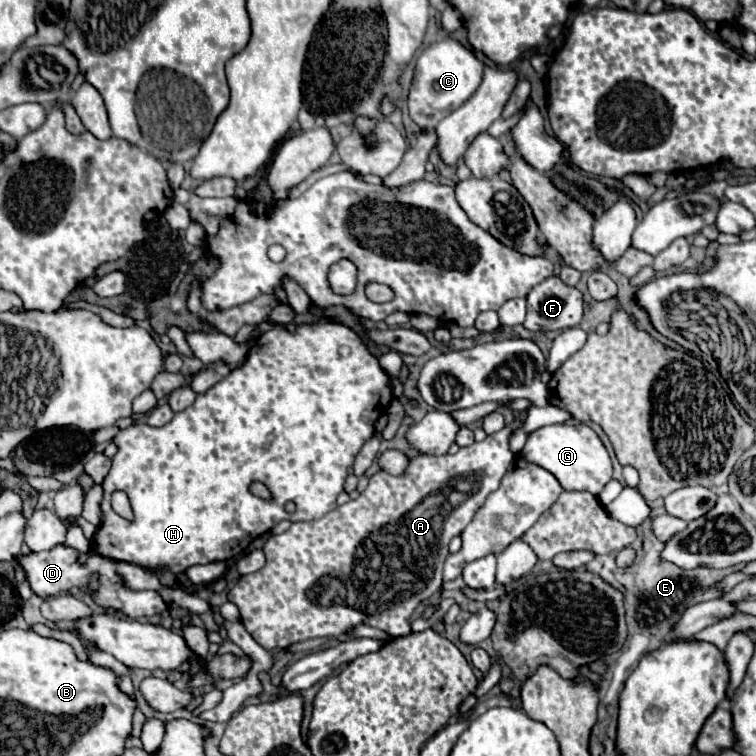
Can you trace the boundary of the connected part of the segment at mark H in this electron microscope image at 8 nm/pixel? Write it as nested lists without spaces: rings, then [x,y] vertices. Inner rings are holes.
[[[322,316],[320,320],[312,322],[312,324],[298,324],[294,332],[286,330],[286,328],[270,328],[268,332],[264,332],[256,344],[248,350],[246,360],[242,366],[234,368],[224,380],[220,380],[218,384],[214,384],[210,390],[202,392],[196,396],[196,402],[192,406],[188,406],[186,410],[174,414],[172,422],[168,422],[162,428],[154,428],[150,424],[134,424],[126,430],[122,430],[116,438],[114,444],[118,446],[116,456],[112,458],[112,468],[106,474],[102,488],[104,488],[104,498],[102,498],[102,512],[104,512],[104,524],[100,526],[98,534],[92,540],[92,548],[94,544],[98,548],[104,550],[112,550],[112,552],[100,552],[102,556],[108,556],[112,560],[126,560],[138,566],[144,566],[148,570],[158,570],[158,568],[168,568],[174,574],[184,572],[188,566],[194,564],[208,564],[208,562],[216,562],[216,560],[228,560],[234,556],[240,556],[248,550],[248,546],[262,534],[266,534],[272,526],[276,526],[282,520],[290,520],[290,522],[306,522],[306,520],[316,520],[322,518],[324,514],[328,514],[330,510],[336,508],[336,498],[344,488],[344,480],[348,476],[348,468],[354,466],[354,458],[356,454],[362,450],[362,446],[372,438],[374,434],[374,424],[380,418],[380,414],[384,414],[392,402],[394,394],[392,394],[392,382],[390,376],[382,370],[378,358],[374,354],[370,354],[370,350],[366,348],[366,344],[362,342],[362,338],[348,326]],[[252,482],[262,482],[268,486],[268,490],[272,492],[272,500],[262,500],[258,496],[254,496],[250,492],[250,484]],[[122,490],[128,494],[132,512],[134,512],[134,522],[124,520],[122,516],[118,516],[112,506],[110,506],[110,496]],[[292,500],[296,504],[296,512],[288,514],[284,510],[284,504]]]

